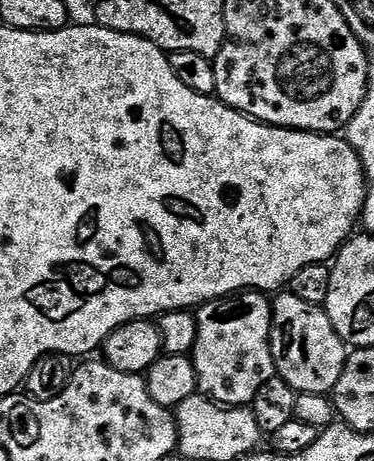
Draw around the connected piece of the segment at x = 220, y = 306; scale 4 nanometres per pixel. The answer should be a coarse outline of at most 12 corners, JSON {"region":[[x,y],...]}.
{"region":[[260,291],[197,308],[198,391],[253,404],[275,378]]}

